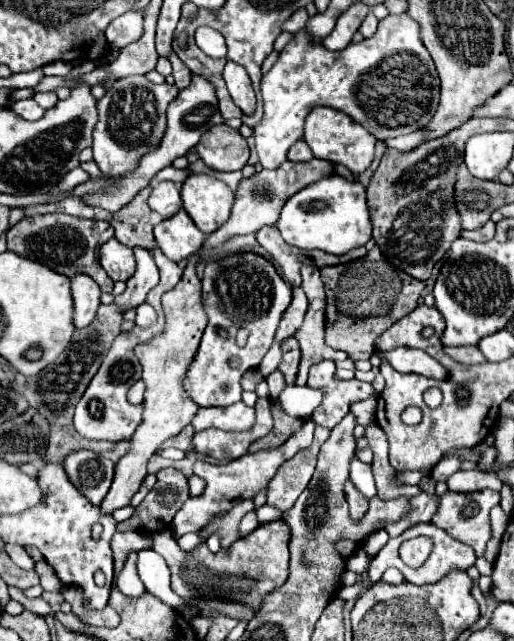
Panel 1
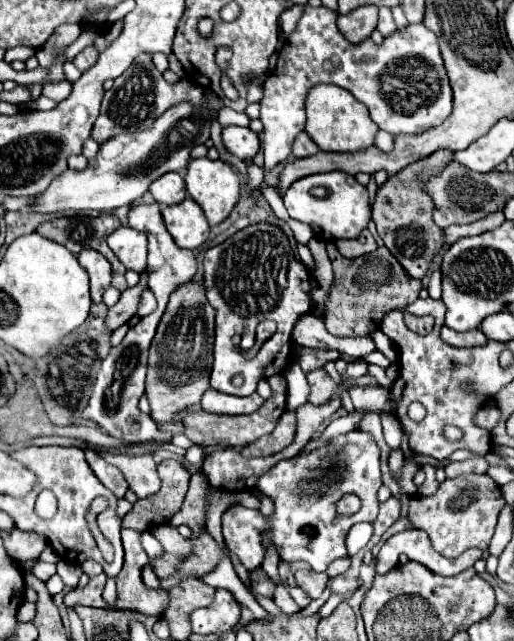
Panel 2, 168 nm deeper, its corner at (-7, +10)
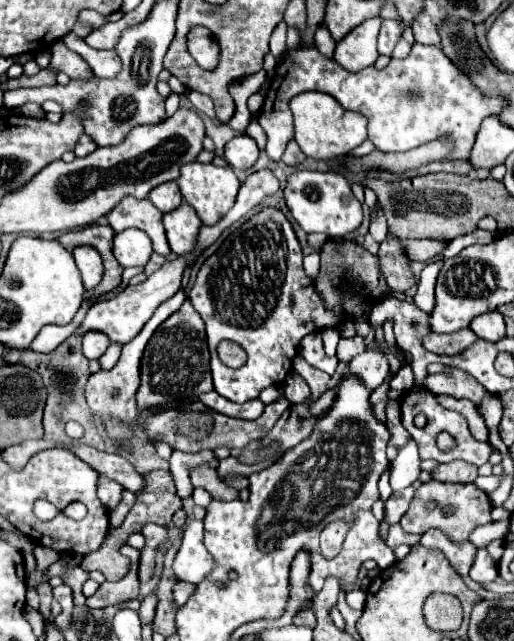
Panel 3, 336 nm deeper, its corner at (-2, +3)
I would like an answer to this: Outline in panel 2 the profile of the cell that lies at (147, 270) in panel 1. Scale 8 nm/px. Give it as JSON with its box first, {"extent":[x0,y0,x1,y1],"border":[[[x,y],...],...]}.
{"extent":[105,273,147,331],"border":[[[143,273],[137,287],[127,289],[127,291],[121,293],[119,303],[113,305],[113,307],[109,309],[109,313],[107,313],[107,317],[105,317],[105,325],[107,325],[109,331],[119,329],[123,323],[127,323],[127,321],[135,315],[137,305],[139,305],[139,297],[141,297],[141,293],[143,293],[145,287],[147,287],[147,277],[145,277],[145,273]]]}

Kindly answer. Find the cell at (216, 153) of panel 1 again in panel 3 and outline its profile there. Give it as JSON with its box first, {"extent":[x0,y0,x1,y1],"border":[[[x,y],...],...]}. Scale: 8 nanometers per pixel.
{"extent":[224,136,258,168],"border":[[[234,136],[226,146],[224,146],[224,160],[232,166],[232,168],[252,168],[254,162],[258,160],[258,146],[256,142],[246,136]]]}

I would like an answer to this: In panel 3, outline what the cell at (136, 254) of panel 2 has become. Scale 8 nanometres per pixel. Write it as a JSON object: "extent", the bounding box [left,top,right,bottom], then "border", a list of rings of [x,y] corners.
{"extent":[112,228,152,268],"border":[[[130,228],[130,230],[118,232],[114,236],[112,252],[114,252],[116,260],[120,262],[120,266],[124,266],[124,268],[132,268],[132,266],[142,268],[150,260],[152,244],[150,244],[146,232]]]}

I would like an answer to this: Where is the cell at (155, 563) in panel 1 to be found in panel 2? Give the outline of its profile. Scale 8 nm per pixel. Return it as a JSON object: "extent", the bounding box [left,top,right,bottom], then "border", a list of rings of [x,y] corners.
{"extent":[141,531,163,559],"border":[[[149,531],[141,533],[141,543],[143,543],[143,549],[147,551],[149,559],[155,559],[155,557],[163,555],[163,547],[161,547],[161,543],[159,543]]]}

